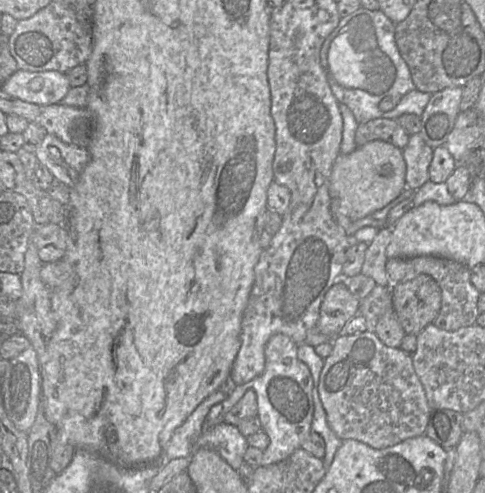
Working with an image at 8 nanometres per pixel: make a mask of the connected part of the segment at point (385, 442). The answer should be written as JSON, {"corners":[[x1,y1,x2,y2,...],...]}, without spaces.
{"corners":[[375,332,338,335,333,339,333,351,325,358,320,375,319,396,327,423,341,440,358,440,374,449,387,448,408,438,424,435,429,421,430,407,414,370,412,355,400,347,386,346]]}

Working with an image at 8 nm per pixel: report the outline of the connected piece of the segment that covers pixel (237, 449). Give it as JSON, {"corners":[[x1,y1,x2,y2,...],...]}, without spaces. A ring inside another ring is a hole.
{"corners":[[221,423,202,432,196,441,194,450,202,447,216,451,237,471,244,462,244,454,249,444,237,426]]}

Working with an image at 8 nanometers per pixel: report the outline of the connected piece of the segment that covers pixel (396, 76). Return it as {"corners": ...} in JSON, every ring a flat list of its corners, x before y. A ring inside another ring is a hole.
{"corners":[[360,7,341,18,334,31,338,35,328,50,328,82,338,102,345,104,358,124,375,118,398,119,403,114,421,117,431,94,416,89,408,65,395,42,394,24,381,10],[401,95,400,102,390,111,379,109,380,101,388,96]]}

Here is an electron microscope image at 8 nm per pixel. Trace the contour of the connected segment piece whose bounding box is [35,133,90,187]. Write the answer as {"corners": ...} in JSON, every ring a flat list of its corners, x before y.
{"corners":[[46,133,36,150,39,164,45,166,55,179,73,187,90,160,84,147,64,143,55,135]]}

